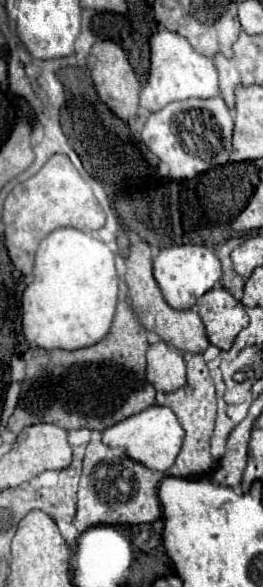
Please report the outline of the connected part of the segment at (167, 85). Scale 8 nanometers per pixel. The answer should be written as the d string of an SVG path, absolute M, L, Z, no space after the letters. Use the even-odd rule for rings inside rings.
M160 29L150 39L150 77L140 95L140 105L146 111L158 111L170 101L190 99L190 97L216 97L218 89L218 73L212 59L196 53L186 37L172 33L168 29Z

